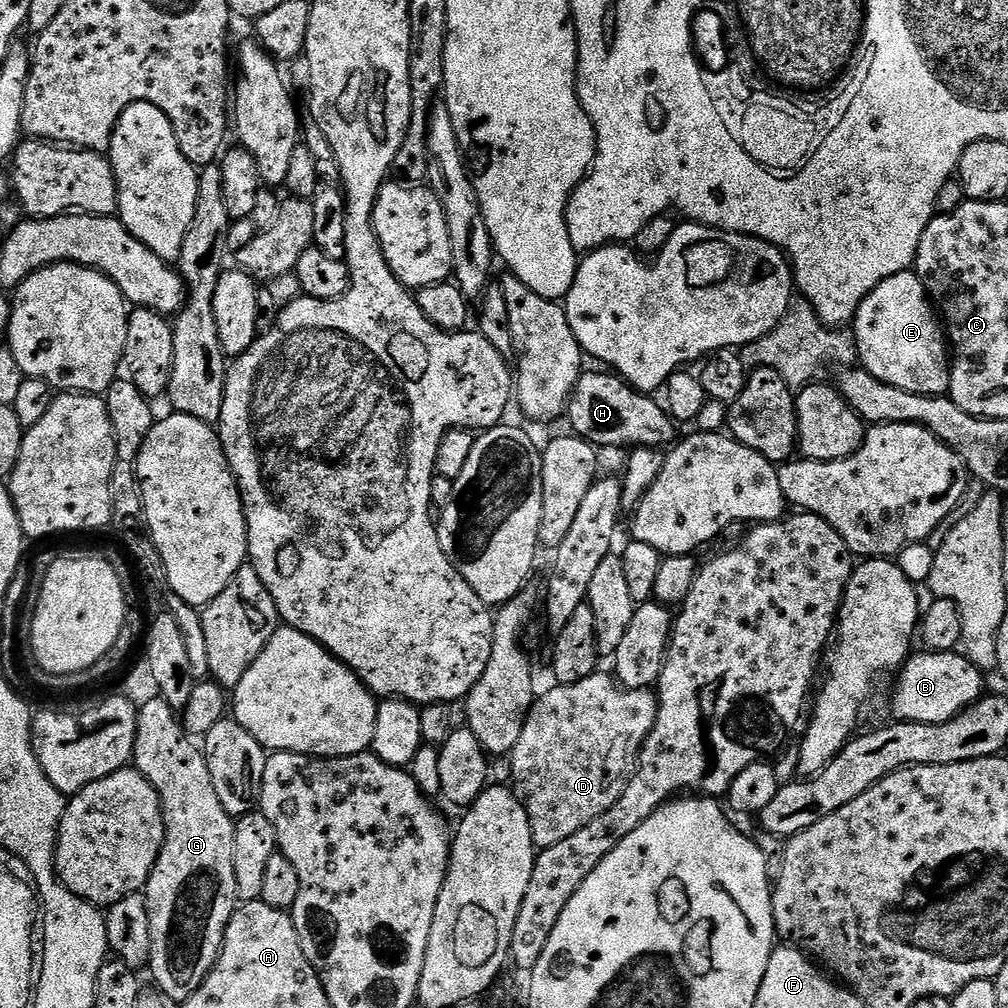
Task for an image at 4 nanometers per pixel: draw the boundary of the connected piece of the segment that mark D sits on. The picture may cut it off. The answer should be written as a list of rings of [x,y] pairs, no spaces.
[[[593,674],[587,676],[585,680],[579,680],[573,684],[560,684],[555,686],[556,688],[550,689],[541,700],[539,697],[533,703],[526,722],[522,726],[522,738],[518,738],[514,750],[510,753],[510,761],[512,760],[510,787],[526,810],[526,818],[530,818],[530,834],[537,849],[543,850],[550,846],[558,846],[558,842],[566,842],[566,838],[570,838],[570,834],[578,834],[578,830],[582,830],[582,826],[594,822],[594,818],[598,818],[598,814],[606,814],[606,810],[610,810],[610,806],[614,806],[614,802],[618,802],[622,790],[628,784],[628,777],[632,775],[632,770],[636,766],[636,759],[640,757],[642,746],[656,721],[658,696],[655,691],[646,688],[624,688],[619,690],[620,692],[606,693],[604,701],[600,704],[600,680],[598,677],[599,675]]]

